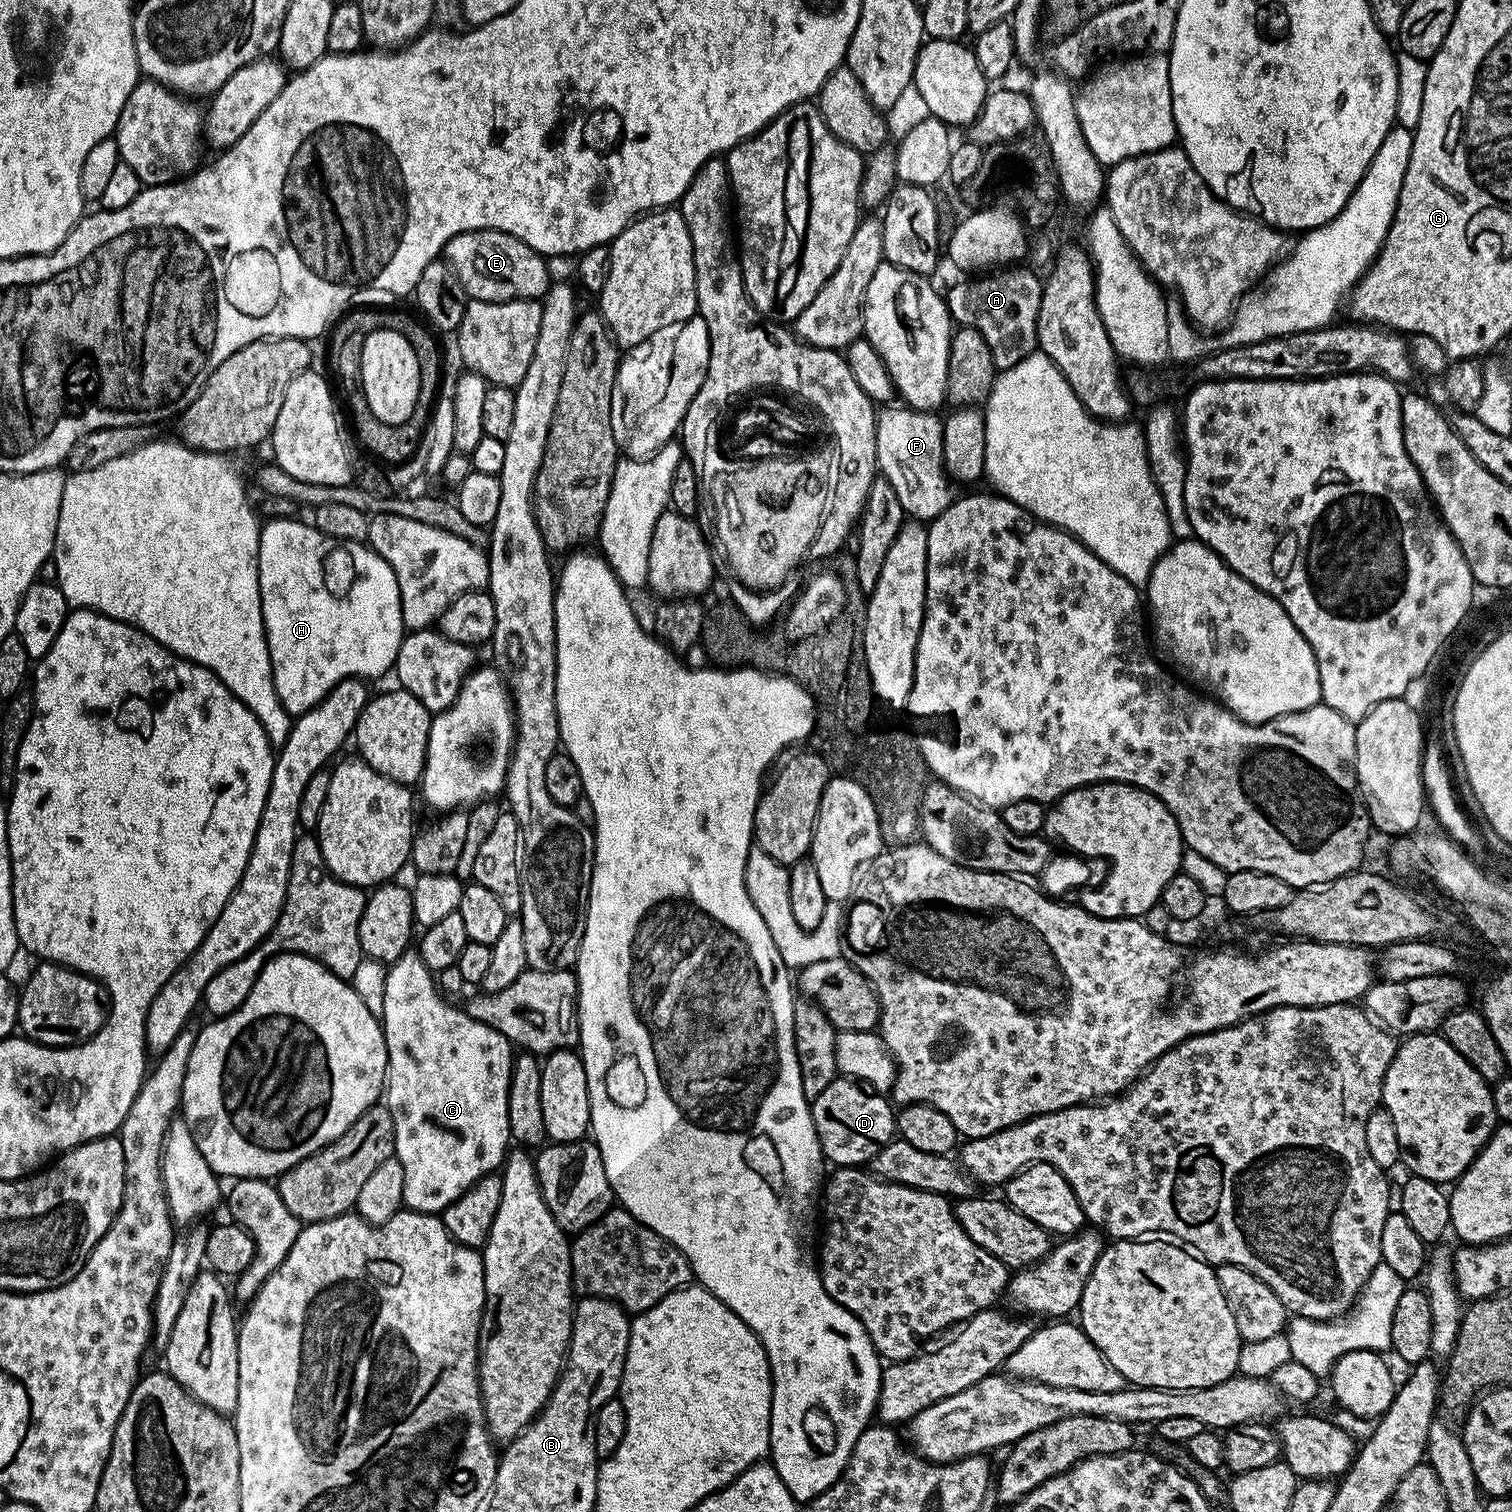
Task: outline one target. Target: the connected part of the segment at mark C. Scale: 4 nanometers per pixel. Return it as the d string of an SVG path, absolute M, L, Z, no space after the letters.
M412 950L398 957L387 969L386 998L384 999L384 1015L382 1027L384 1041L388 1051L388 1078L386 1081L386 1107L394 1118L394 1142L396 1151L394 1158L402 1162L402 1198L403 1207L409 1212L443 1213L450 1202L454 1202L480 1176L495 1173L503 1165L509 1151L512 1135L510 1134L510 1082L512 1081L512 1062L514 1059L514 1045L501 1032L478 1022L468 1016L463 1007L451 1008L449 1001L442 995L437 981L434 979L433 969L427 968L422 958Z

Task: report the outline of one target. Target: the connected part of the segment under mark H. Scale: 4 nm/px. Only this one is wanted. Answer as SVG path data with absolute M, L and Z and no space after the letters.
M300 518L269 519L267 523L260 530L258 554L264 633L270 650L274 690L289 716L295 718L318 706L338 682L353 678L368 682L371 676L384 676L387 672L389 675L406 629L394 570L367 543L330 538L311 523L303 524Z

